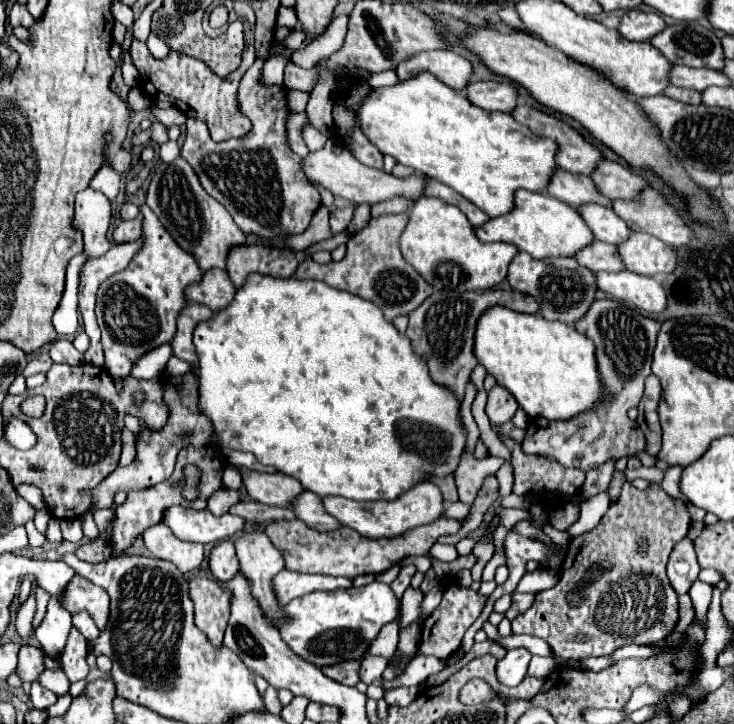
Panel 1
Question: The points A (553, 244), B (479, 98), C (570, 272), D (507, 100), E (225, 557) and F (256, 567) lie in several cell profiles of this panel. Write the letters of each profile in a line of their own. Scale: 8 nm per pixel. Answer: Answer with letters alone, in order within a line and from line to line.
A
B D
C
E
F

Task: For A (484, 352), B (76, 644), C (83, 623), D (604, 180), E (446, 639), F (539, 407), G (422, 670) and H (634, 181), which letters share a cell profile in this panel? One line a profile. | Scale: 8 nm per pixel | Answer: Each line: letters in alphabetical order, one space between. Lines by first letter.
A F
B
C
D H
E
G

